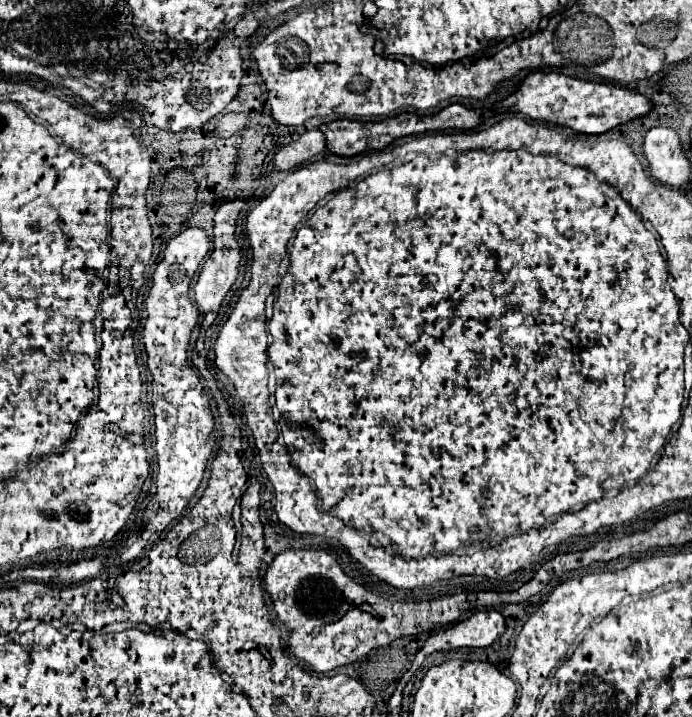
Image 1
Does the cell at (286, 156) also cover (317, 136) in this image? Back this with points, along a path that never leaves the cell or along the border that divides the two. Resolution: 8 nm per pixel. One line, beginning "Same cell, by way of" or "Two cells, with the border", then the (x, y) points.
Same cell, by way of (293, 155)

